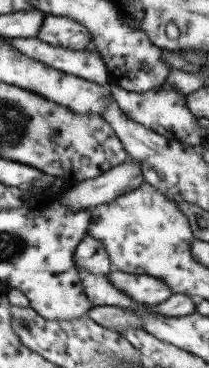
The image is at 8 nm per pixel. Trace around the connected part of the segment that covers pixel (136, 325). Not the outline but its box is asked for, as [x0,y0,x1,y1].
[87,305,143,331]

